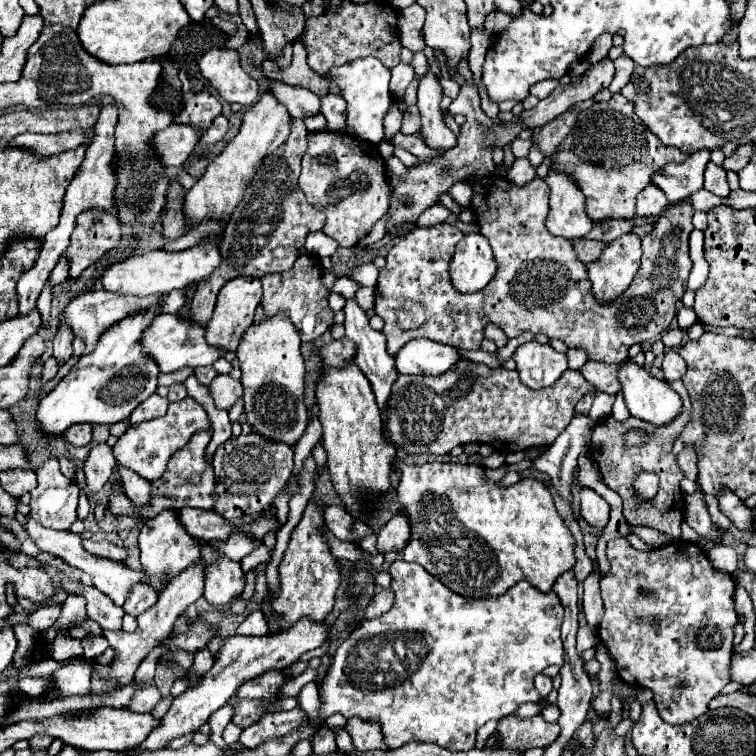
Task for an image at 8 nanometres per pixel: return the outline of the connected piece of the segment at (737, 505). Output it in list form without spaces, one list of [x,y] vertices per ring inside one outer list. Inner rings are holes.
[[[722,488],[722,492],[718,494],[718,502],[720,502],[720,510],[734,522],[736,528],[750,528],[750,520],[752,520],[752,512],[750,508],[744,506],[744,502],[734,496],[728,488]]]

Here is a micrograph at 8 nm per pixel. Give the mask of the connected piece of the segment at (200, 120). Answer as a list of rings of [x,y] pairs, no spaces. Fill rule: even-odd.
[[[200,90],[200,92],[186,92],[182,96],[182,110],[174,118],[174,122],[180,124],[196,124],[198,130],[206,130],[210,122],[220,114],[222,104],[220,100],[210,92],[210,90]]]

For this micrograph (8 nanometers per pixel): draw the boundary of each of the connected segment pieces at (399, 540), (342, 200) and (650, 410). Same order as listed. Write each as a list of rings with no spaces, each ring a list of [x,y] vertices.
[[[398,512],[380,532],[378,532],[378,542],[376,550],[378,554],[386,554],[390,550],[402,550],[410,538],[410,528],[404,512]]]
[[[312,132],[308,134],[308,146],[318,146],[318,156],[310,156],[308,152],[302,156],[300,190],[314,208],[326,214],[324,234],[340,246],[352,248],[390,208],[386,162],[374,144],[366,144],[366,140],[358,140],[346,132]]]
[[[630,360],[622,362],[618,368],[618,380],[632,416],[662,426],[680,414],[680,396],[664,380],[650,376],[642,366]]]

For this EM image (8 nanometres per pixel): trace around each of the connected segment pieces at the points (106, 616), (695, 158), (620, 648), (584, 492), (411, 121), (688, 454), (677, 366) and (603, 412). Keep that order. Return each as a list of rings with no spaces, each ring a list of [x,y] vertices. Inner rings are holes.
[[[58,572],[58,582],[64,586],[64,590],[68,594],[78,594],[86,600],[88,616],[92,620],[96,620],[102,626],[102,630],[118,630],[122,626],[124,610],[118,608],[108,596],[98,592],[98,588],[86,586],[80,580],[72,580],[72,578],[64,576],[62,572]]]
[[[698,150],[682,164],[664,166],[658,174],[654,174],[652,182],[664,190],[664,194],[668,196],[668,202],[684,200],[702,188],[704,170],[708,162],[710,162],[710,152]]]
[[[616,538],[608,542],[606,554],[610,572],[600,580],[606,612],[598,626],[598,634],[616,662],[618,676],[630,686],[650,688],[664,722],[686,724],[696,720],[708,710],[708,702],[730,682],[732,640],[738,622],[734,610],[736,584],[732,574],[716,570],[704,556],[706,552],[698,544],[686,540],[640,552],[632,548],[626,538]]]
[[[582,486],[580,488],[580,512],[588,524],[604,528],[610,518],[610,504],[592,488]]]
[[[408,106],[408,110],[404,112],[404,120],[402,120],[402,132],[412,134],[416,130],[418,130],[418,108]]]
[[[684,448],[680,454],[678,454],[678,466],[680,470],[684,472],[686,478],[690,480],[698,480],[698,468],[696,468],[696,454],[692,448]]]
[[[666,352],[664,362],[662,362],[662,372],[664,372],[664,380],[678,380],[684,376],[686,372],[686,362],[680,358],[678,352]]]
[[[596,392],[594,404],[592,404],[592,408],[590,408],[590,418],[592,418],[594,422],[598,422],[598,420],[604,420],[606,416],[610,416],[612,404],[614,404],[614,396],[612,396],[612,394]]]

